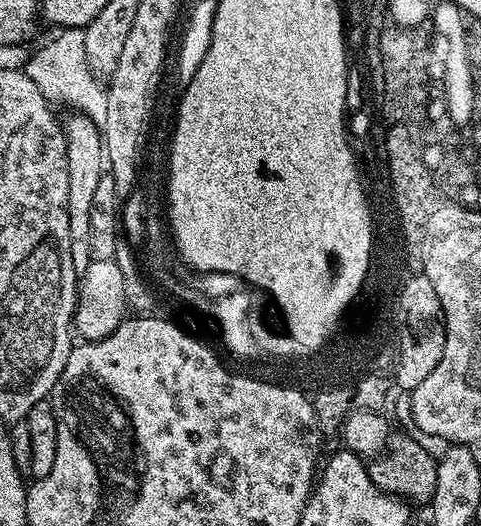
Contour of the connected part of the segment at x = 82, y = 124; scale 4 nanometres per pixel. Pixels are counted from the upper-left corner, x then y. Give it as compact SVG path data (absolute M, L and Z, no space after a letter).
M72 112L67 119L63 119L64 139L66 140L66 160L68 161L68 175L66 176L67 191L66 204L70 216L70 260L74 260L74 268L78 272L85 270L92 263L90 252L90 207L94 204L94 192L98 188L98 180L106 172L106 155L104 152L104 136L101 127L98 127L87 115Z

